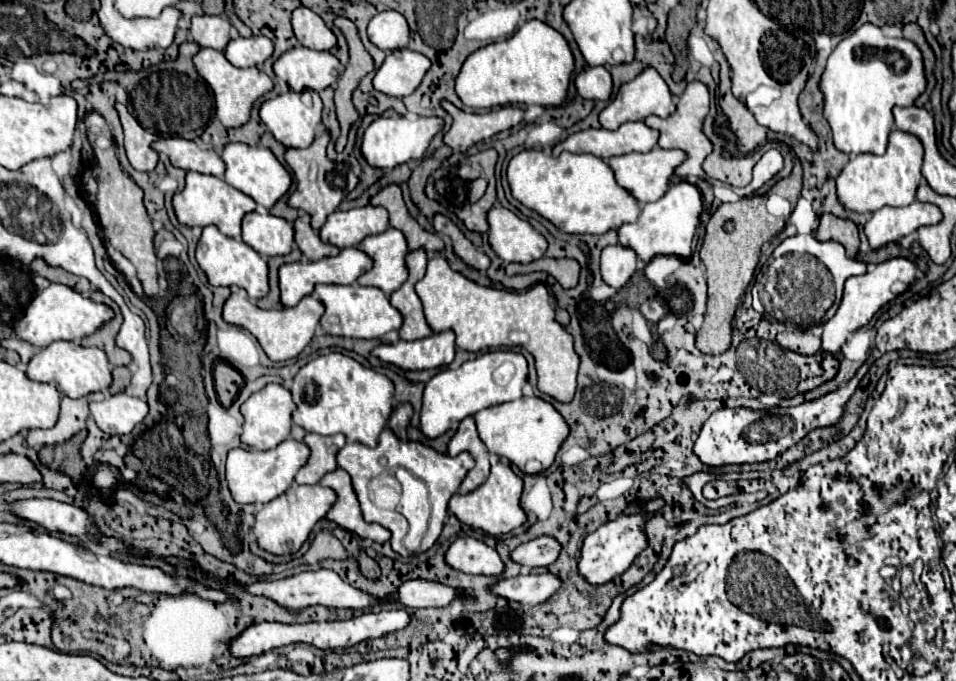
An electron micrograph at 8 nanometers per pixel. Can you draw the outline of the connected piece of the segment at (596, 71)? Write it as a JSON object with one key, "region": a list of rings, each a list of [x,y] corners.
{"region":[[[586,67],[576,77],[576,89],[584,99],[608,101],[612,95],[612,75],[606,67]]]}

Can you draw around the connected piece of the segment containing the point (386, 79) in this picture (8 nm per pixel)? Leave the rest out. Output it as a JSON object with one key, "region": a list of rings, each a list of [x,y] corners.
{"region":[[[396,49],[386,53],[382,67],[374,75],[374,89],[390,95],[390,97],[406,97],[410,95],[430,69],[430,59],[410,51],[410,49]]]}

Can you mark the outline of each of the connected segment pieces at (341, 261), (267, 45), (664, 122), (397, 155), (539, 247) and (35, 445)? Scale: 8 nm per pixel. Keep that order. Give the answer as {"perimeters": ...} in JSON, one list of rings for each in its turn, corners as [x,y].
{"perimeters":[[[[356,247],[342,249],[340,255],[336,257],[324,257],[320,261],[298,261],[298,263],[288,263],[280,267],[280,301],[284,307],[294,307],[298,301],[314,291],[314,285],[326,283],[326,285],[352,285],[362,273],[372,269],[372,259],[358,251]]],[[[234,37],[230,39],[224,55],[236,67],[260,67],[274,51],[270,39],[264,37]]],[[[692,81],[692,83],[688,83],[686,91],[682,93],[674,115],[670,115],[666,119],[658,119],[658,117],[650,115],[644,121],[648,127],[660,131],[658,145],[662,149],[682,149],[686,153],[686,161],[674,171],[678,177],[704,177],[702,163],[712,153],[712,143],[704,135],[704,119],[706,119],[708,111],[710,111],[710,93],[708,93],[708,87],[704,83],[700,83],[700,81]]],[[[378,117],[370,127],[364,131],[362,137],[362,155],[368,161],[368,165],[378,169],[394,169],[396,165],[402,165],[412,159],[422,159],[432,137],[442,131],[444,121],[440,117]]],[[[494,205],[488,213],[488,241],[494,253],[506,263],[532,263],[546,253],[546,239],[512,211]]],[[[62,397],[58,423],[50,429],[30,429],[26,443],[34,451],[38,451],[44,445],[64,443],[86,427],[88,415],[90,415],[90,411],[88,411],[88,399],[86,397],[80,397],[80,399]]]]}

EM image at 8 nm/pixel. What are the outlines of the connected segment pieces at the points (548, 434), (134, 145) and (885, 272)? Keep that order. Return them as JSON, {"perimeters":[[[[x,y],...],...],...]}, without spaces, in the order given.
{"perimeters":[[[[522,397],[518,401],[502,403],[496,407],[482,409],[474,415],[480,439],[490,453],[508,459],[524,473],[542,473],[552,463],[554,457],[568,437],[568,425],[564,417],[546,401],[538,397]]],[[[116,103],[116,111],[118,111],[120,121],[122,121],[126,155],[128,155],[130,165],[136,171],[154,171],[154,167],[158,163],[158,153],[150,145],[158,137],[152,135],[152,133],[148,133],[146,129],[142,129],[140,123],[128,113],[126,105]]],[[[896,257],[896,259],[888,259],[884,263],[878,263],[878,265],[872,265],[864,275],[860,277],[850,277],[844,285],[844,297],[842,297],[842,303],[836,311],[836,315],[824,325],[824,333],[822,333],[822,349],[826,353],[840,353],[840,347],[846,343],[848,335],[860,327],[864,327],[872,317],[874,313],[886,305],[888,301],[892,301],[896,295],[894,295],[894,285],[896,283],[904,283],[904,287],[908,287],[916,277],[916,265],[908,259],[902,259],[902,257]]]]}

